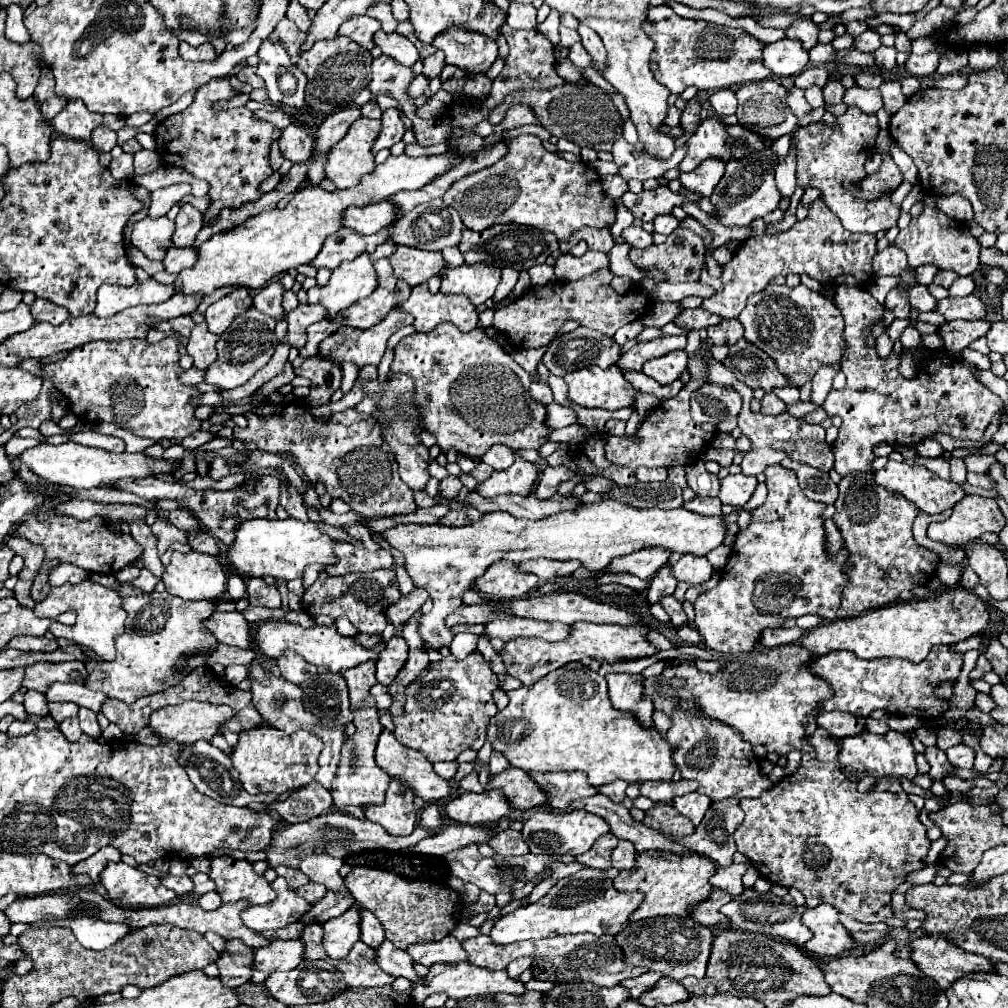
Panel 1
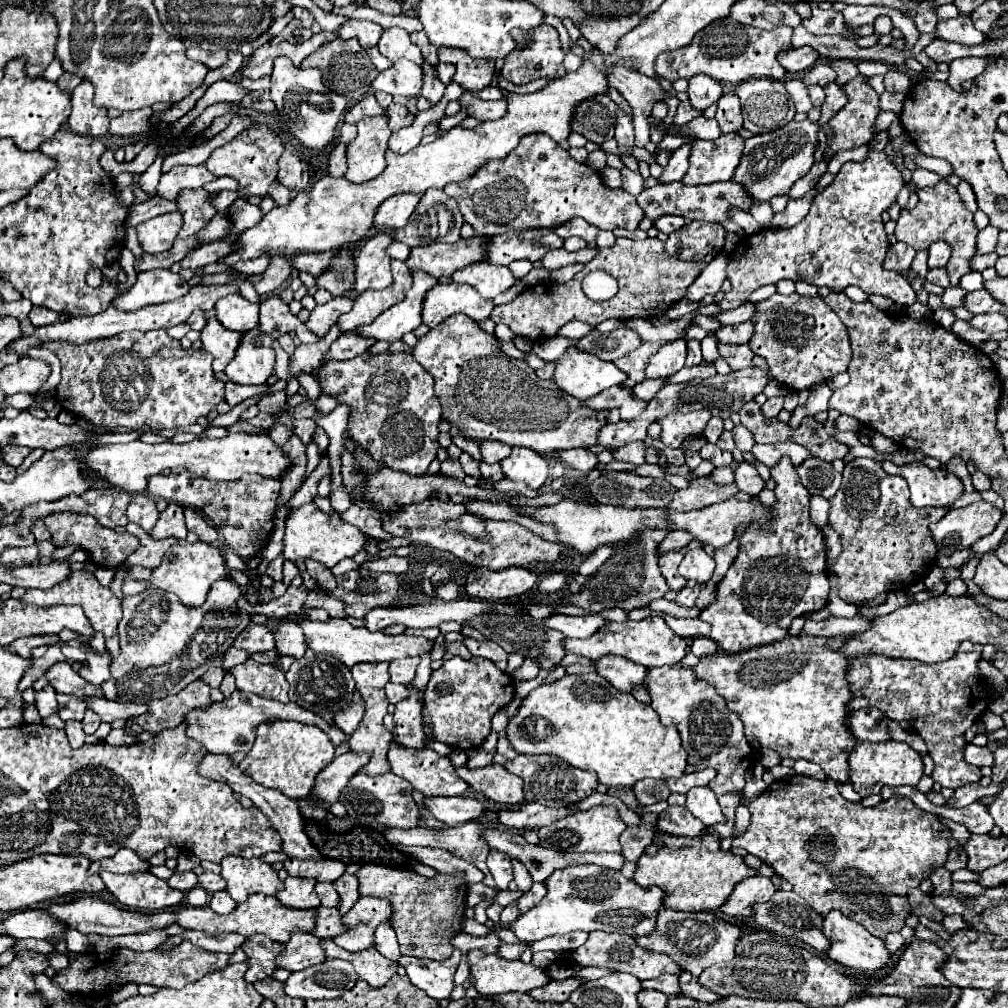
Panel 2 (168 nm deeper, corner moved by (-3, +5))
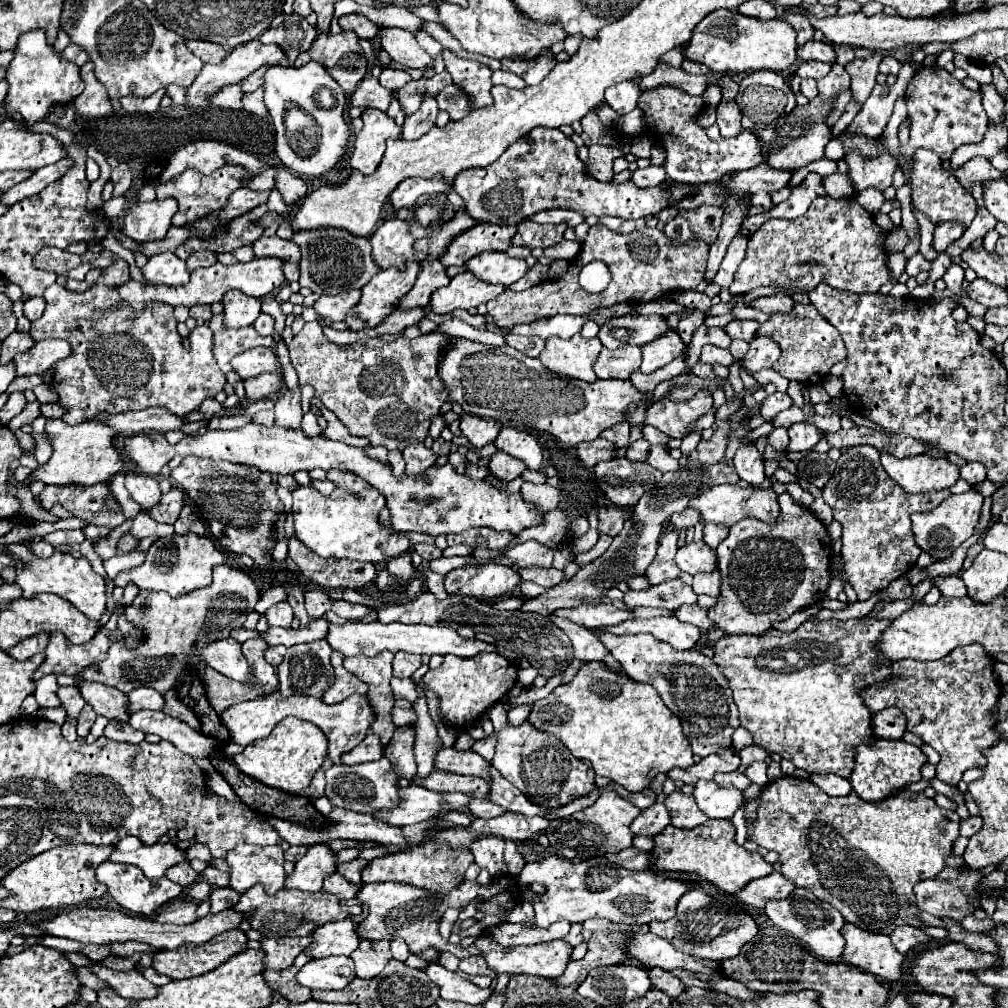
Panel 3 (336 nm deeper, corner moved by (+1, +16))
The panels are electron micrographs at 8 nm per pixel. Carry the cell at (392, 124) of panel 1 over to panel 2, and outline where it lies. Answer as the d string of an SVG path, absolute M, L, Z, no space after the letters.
M392 103L388 107L388 123L390 123L390 129L392 131L398 131L402 127L408 127L412 125L414 121L414 115L408 111L406 105L398 105L398 103Z

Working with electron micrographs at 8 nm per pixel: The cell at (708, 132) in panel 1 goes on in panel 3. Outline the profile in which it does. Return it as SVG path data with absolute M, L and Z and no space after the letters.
M648 166L648 168L638 168L636 172L632 172L632 182L638 188L648 188L648 186L656 186L662 184L666 180L664 176L664 166Z

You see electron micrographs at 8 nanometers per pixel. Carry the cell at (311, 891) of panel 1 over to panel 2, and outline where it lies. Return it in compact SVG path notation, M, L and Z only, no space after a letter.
M318 883L316 893L320 895L322 907L338 907L340 905L340 897L338 897L338 893L336 893L332 883Z

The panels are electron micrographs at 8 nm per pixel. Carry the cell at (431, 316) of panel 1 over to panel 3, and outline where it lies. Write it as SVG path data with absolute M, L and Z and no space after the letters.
M466 270L466 272L456 274L454 278L450 278L448 286L432 292L430 308L434 314L450 314L458 308L470 310L470 308L476 308L480 304L494 300L504 290L506 290L506 286L482 282L472 272Z

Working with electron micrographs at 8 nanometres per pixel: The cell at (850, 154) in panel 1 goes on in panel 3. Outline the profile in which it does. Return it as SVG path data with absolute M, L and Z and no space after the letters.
M874 54L868 60L852 60L850 64L846 64L846 72L852 78L852 100L856 102L866 102L866 98L870 96L872 88L876 86L876 74L878 74L878 64L880 64L882 56Z

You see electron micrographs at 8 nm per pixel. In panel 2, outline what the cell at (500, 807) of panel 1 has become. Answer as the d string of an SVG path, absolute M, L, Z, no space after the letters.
M424 797L424 807L430 811L430 815L434 815L448 827L468 823L484 813L482 801L472 797L436 797L436 799Z

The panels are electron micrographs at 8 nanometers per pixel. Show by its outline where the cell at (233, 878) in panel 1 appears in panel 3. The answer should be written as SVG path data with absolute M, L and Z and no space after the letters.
M241 842L234 850L228 852L226 862L230 866L230 886L240 894L252 888L254 884L262 884L268 894L276 894L282 888L286 878L282 868L284 852L278 846L258 846Z

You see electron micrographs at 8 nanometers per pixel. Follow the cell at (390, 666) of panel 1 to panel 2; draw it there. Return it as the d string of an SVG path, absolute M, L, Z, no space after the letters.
M416 657L392 661L392 663L390 663L390 681L392 681L392 683L408 685L408 683L414 679L414 675L416 675L418 661L420 661L420 659L416 659Z

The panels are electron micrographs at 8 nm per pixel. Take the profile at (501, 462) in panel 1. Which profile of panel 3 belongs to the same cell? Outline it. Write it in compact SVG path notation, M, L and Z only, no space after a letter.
M462 416L462 420L460 420L462 434L478 448L494 442L500 428L502 428L502 424L498 424L496 420L480 420L476 416Z

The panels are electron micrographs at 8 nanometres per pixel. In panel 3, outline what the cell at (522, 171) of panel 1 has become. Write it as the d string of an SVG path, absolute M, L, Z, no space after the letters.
M534 128L528 132L528 136L522 136L496 160L496 164L490 164L486 168L470 168L468 172L460 172L454 180L454 190L464 198L466 202L466 212L478 220L478 222L488 222L488 224L512 224L518 226L526 218L534 216L536 212L550 210L550 208L568 208L574 212L580 212L582 216L616 216L616 218L626 218L626 220L638 220L646 216L654 216L662 208L666 208L670 202L684 198L686 194L692 194L696 188L692 184L672 184L672 188L636 188L632 182L624 184L614 184L614 182L600 182L592 176L586 174L584 162L578 158L578 148L576 144L564 136L560 130L550 130L550 128Z

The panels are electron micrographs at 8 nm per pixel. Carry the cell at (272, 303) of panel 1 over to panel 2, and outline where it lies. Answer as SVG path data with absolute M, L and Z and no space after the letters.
M268 297L260 303L260 331L268 333L272 339L278 339L284 333L296 331L302 343L316 343L320 341L308 327L304 327L296 315L290 313L288 305L280 297Z

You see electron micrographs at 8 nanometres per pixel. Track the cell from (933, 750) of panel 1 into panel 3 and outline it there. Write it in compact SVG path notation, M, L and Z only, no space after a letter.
M966 644L940 660L922 662L922 672L896 672L896 678L872 684L860 694L870 712L880 712L888 706L898 706L904 712L908 730L940 754L936 778L950 786L956 786L968 768L986 766L980 750L1000 740L994 732L996 720L988 716L1000 696L1000 684L994 678L992 660L980 644Z

